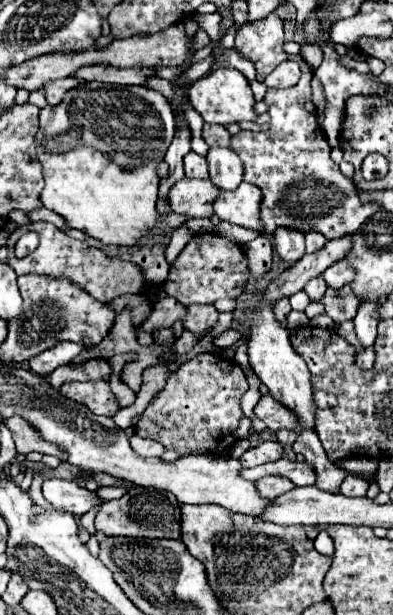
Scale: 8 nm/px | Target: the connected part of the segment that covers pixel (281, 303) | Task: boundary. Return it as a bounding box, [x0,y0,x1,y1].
[273,298,291,326]

